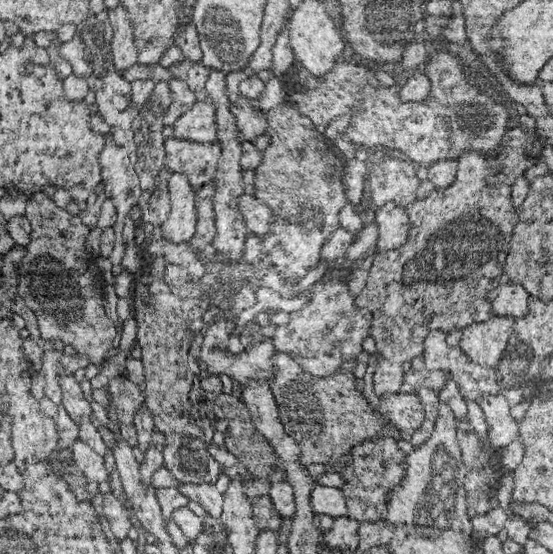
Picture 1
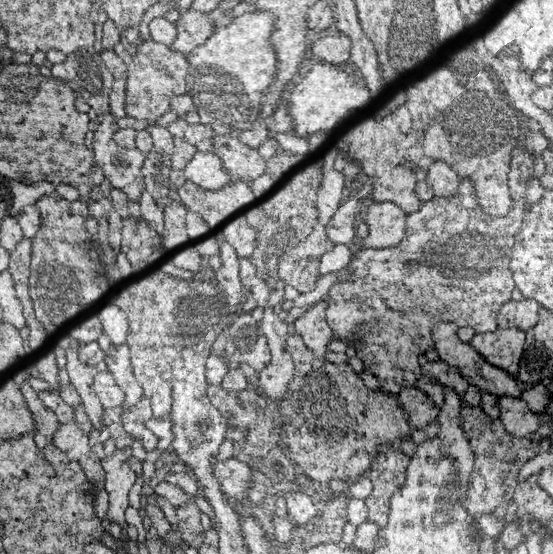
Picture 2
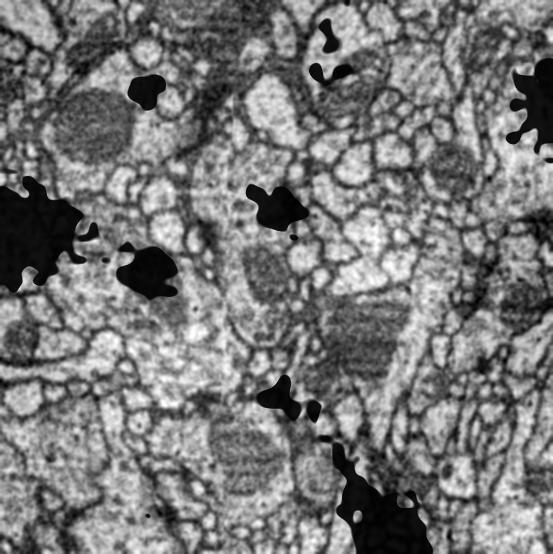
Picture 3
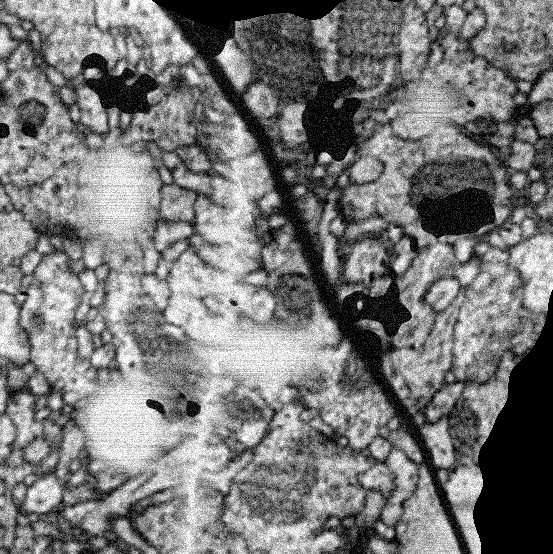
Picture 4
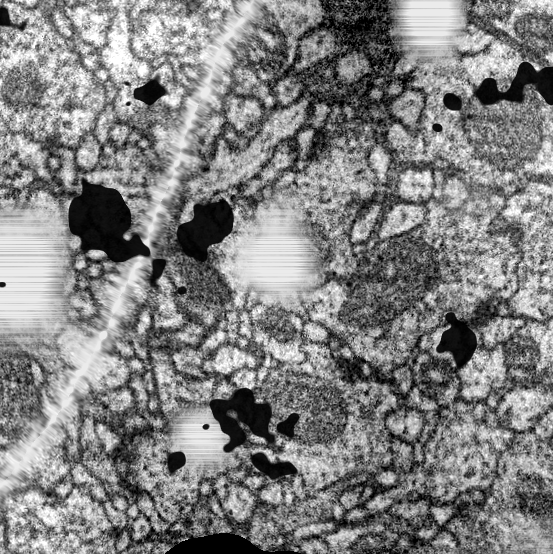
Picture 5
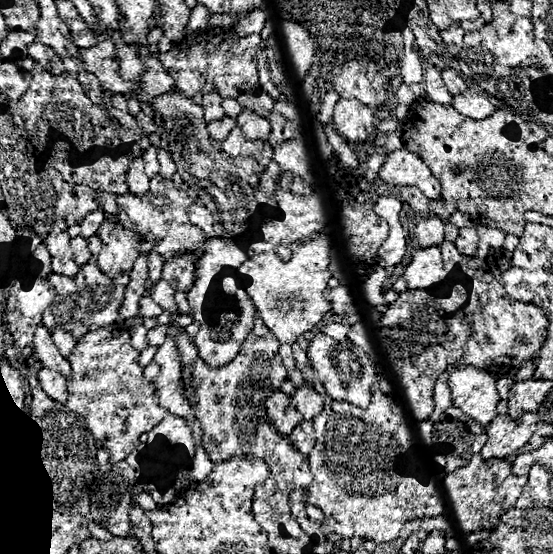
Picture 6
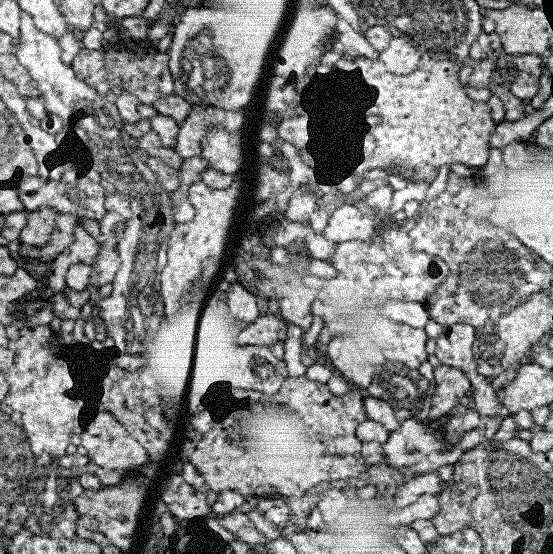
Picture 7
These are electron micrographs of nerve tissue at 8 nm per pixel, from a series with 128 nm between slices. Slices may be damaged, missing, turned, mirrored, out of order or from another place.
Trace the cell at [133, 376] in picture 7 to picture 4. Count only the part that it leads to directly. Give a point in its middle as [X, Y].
[160, 525]

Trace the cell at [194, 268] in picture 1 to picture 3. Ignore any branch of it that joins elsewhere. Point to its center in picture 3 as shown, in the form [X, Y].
[395, 265]

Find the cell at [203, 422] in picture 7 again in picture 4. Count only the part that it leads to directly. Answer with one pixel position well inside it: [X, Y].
[212, 459]

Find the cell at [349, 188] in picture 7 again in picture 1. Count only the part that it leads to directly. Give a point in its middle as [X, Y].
[392, 180]

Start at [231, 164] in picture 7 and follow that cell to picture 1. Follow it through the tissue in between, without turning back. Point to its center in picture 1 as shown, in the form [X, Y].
[199, 124]

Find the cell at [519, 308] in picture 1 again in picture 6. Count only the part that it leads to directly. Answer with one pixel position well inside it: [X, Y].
[527, 396]

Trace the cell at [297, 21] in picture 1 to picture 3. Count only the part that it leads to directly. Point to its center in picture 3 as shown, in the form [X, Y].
[267, 103]

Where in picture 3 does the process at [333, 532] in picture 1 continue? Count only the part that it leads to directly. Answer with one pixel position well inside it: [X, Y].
[190, 534]

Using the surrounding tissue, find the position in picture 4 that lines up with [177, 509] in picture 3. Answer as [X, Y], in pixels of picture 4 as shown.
[334, 548]

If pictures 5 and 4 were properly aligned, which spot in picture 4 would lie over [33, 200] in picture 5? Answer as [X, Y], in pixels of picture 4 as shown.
[41, 283]

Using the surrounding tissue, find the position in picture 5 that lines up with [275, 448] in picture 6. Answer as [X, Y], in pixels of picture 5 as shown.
[219, 392]

